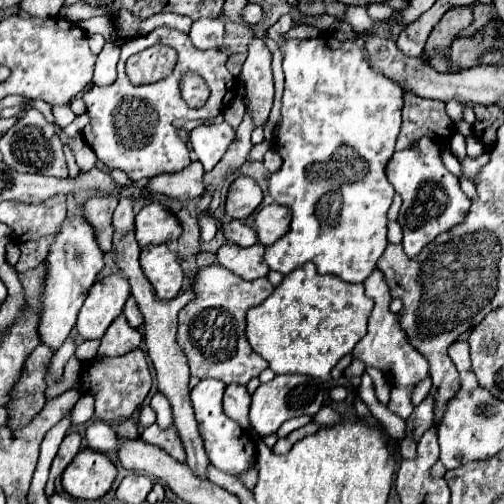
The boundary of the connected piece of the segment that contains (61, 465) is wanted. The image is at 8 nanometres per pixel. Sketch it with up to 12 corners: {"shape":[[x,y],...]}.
{"shape":[[78,433],[64,437],[52,461],[45,487],[47,498],[55,491],[54,481],[64,473],[80,451]]}

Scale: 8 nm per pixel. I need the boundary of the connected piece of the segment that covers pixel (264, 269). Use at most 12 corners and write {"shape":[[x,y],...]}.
{"shape":[[220,247],[222,267],[248,281],[266,277],[264,247]]}

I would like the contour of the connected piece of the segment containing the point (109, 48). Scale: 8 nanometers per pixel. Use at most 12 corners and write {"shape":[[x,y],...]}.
{"shape":[[106,42],[96,59],[90,85],[116,81],[120,47]]}

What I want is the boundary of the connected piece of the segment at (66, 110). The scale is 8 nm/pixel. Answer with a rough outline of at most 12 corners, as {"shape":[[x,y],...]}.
{"shape":[[58,105],[54,109],[56,123],[66,127],[74,121],[70,105]]}

